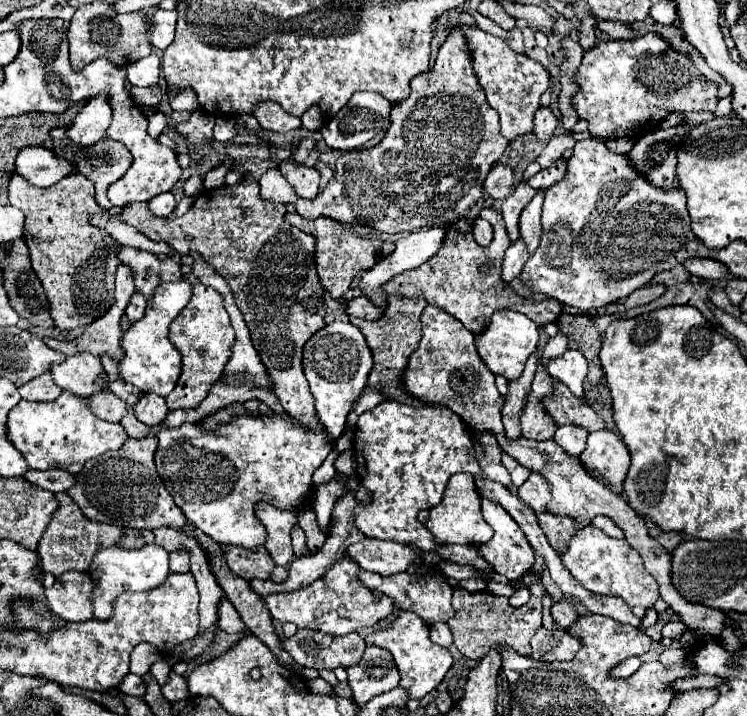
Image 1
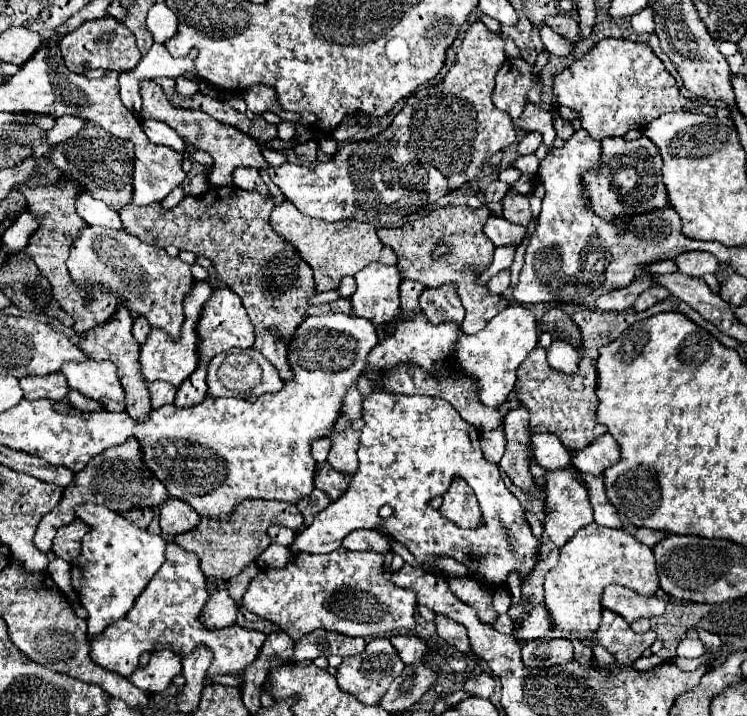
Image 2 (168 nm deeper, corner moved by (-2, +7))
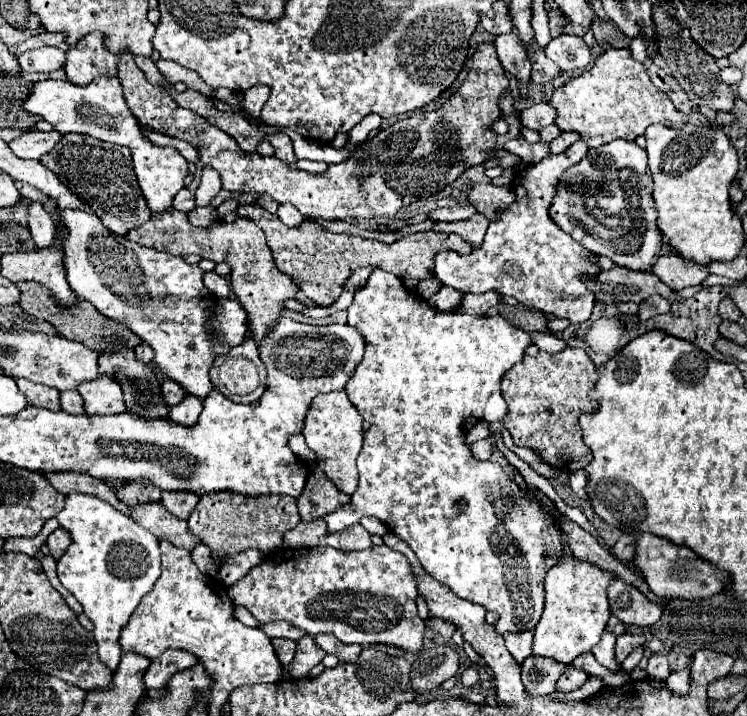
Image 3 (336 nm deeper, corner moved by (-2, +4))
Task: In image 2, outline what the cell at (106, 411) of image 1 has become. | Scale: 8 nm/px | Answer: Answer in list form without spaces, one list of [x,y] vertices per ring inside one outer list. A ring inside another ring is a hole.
[[[69,391],[67,401],[73,409],[81,409],[81,411],[101,411],[101,405],[97,405],[97,401],[89,401],[85,395],[77,393],[77,391]]]

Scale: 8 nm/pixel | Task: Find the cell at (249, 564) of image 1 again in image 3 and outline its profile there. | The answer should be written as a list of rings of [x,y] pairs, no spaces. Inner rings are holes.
[[[213,492],[201,496],[197,508],[189,516],[189,532],[211,548],[211,558],[221,566],[227,558],[257,548],[271,554],[281,548],[283,534],[301,522],[297,514],[297,502],[289,496],[241,496],[237,492]]]

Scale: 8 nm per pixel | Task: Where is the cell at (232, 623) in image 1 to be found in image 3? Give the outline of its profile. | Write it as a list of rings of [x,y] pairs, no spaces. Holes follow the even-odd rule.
[[[267,622],[259,626],[269,638],[289,638],[289,640],[299,640],[303,636],[303,632],[295,626],[291,626],[289,622]]]

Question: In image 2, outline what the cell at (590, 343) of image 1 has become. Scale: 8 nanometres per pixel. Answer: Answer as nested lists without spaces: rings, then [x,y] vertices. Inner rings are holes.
[[[557,307],[545,311],[545,315],[541,317],[541,323],[539,323],[539,329],[541,331],[547,329],[557,339],[567,339],[577,349],[581,347],[581,333],[579,333],[577,325],[571,321],[571,317],[565,311],[561,311]]]

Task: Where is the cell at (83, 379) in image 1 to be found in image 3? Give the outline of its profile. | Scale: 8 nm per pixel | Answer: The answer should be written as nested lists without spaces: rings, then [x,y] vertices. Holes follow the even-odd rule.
[[[97,376],[97,380],[79,384],[77,392],[85,400],[85,414],[105,416],[125,412],[121,384],[117,384],[117,380],[109,380],[109,376]]]

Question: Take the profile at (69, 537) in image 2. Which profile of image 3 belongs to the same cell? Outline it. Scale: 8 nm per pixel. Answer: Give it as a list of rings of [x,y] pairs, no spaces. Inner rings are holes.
[[[57,528],[47,540],[47,546],[55,560],[59,560],[65,554],[65,548],[69,548],[69,544],[71,544],[71,536],[65,532],[65,528]]]

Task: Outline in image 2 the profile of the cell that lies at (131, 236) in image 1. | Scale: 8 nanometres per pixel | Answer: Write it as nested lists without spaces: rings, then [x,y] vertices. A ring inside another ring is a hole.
[[[81,191],[81,193],[77,195],[75,209],[77,209],[79,217],[81,217],[87,225],[103,225],[103,227],[111,227],[111,229],[123,231],[119,213],[113,211],[113,209],[109,209],[103,201],[97,201],[97,199],[89,197],[89,193],[85,193],[85,191]]]

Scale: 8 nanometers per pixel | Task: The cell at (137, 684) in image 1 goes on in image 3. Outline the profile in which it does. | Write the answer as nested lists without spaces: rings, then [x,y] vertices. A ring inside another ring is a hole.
[[[167,650],[165,654],[161,654],[157,660],[151,662],[149,670],[143,676],[145,688],[167,688],[171,676],[175,672],[181,672],[189,666],[195,666],[197,658],[191,656],[189,652],[181,652],[181,650]]]

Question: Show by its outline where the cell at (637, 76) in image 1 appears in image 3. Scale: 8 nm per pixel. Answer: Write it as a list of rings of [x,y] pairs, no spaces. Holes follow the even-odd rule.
[[[629,48],[605,50],[591,70],[555,88],[551,104],[557,108],[555,124],[561,130],[579,132],[581,140],[589,148],[605,146],[617,138],[635,140],[647,130],[647,126],[657,122],[669,128],[683,128],[685,124],[711,126],[711,122],[703,114],[679,112],[669,100],[669,96],[653,86],[647,68],[631,56]]]

